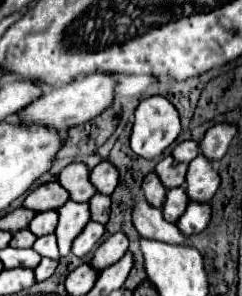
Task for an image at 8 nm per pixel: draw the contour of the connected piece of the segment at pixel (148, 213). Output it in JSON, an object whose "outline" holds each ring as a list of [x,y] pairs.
{"outline":[[[139,201],[135,205],[133,223],[135,223],[135,229],[141,233],[141,237],[147,237],[151,241],[163,241],[171,245],[189,245],[187,235],[179,233],[179,227],[175,223],[165,221],[163,213],[151,207],[147,201]]]}

